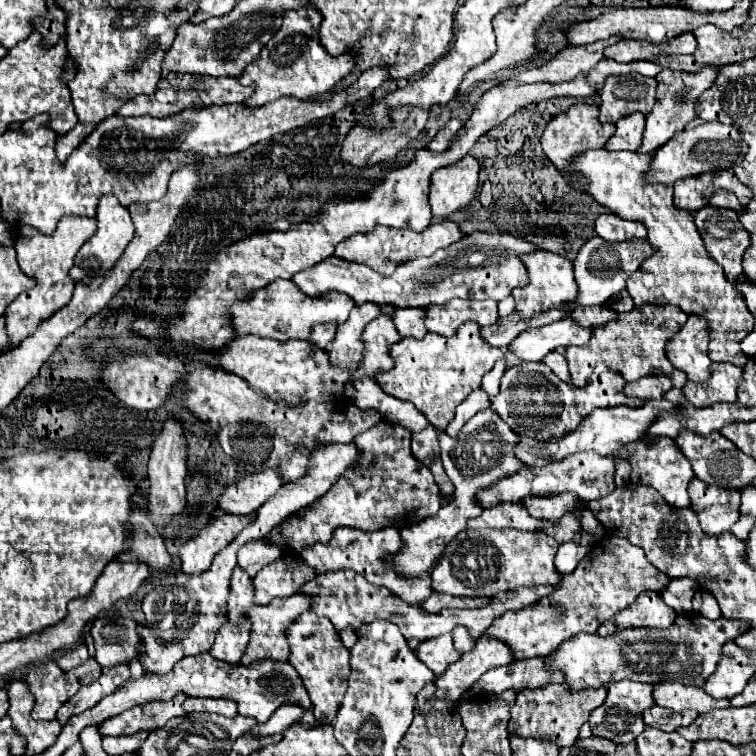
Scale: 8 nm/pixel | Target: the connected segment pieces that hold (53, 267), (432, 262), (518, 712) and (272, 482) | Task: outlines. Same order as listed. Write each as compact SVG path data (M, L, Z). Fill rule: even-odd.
M63 217L57 223L57 229L51 235L33 233L31 237L17 237L15 249L17 249L17 261L19 267L31 277L37 277L37 285L29 289L27 293L21 293L5 311L7 315L7 333L13 341L11 347L17 347L27 335L31 335L39 321L51 317L55 311L65 307L73 293L73 281L69 277L69 269L73 267L73 259L79 251L79 247L95 233L95 217Z
M471 233L463 235L457 243L447 249L439 249L433 257L421 257L401 263L389 277L371 271L359 263L347 263L339 257L325 259L323 263L295 275L295 285L311 295L319 297L327 291L339 291L349 295L357 305L365 301L389 303L395 307L425 307L447 303L449 299L493 299L501 301L511 295L511 289L527 285L527 267L523 267L521 255L527 251L541 251L525 239L513 235L493 233Z
M549 684L551 685L517 693L517 701L511 709L509 733L517 733L521 737L523 733L533 733L535 739L551 739L559 747L569 747L575 743L579 729L589 719L591 711L605 701L607 691L599 687L599 689L583 689L583 691L571 693L567 685ZM539 711L545 711L545 713L539 713Z
M265 469L255 475L243 477L239 483L227 487L219 497L219 509L233 515L253 515L271 495L283 485L281 471Z

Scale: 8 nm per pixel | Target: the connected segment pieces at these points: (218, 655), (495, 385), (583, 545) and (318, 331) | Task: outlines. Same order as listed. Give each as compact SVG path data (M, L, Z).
M241 623L241 625L223 625L217 633L217 639L211 647L211 655L215 659L227 661L227 663L239 663L239 657L245 651L245 643L247 643L247 635L239 635L239 633L247 633L249 631L249 623Z
M501 359L499 363L495 363L495 367L487 375L483 375L483 383L487 383L487 395L489 397L495 397L499 393L499 381L501 381L505 369L507 369L505 359Z
M583 535L581 543L569 541L569 543L561 545L559 547L559 553L555 557L555 567L559 569L559 573L571 573L571 571L575 571L575 567L579 565L579 561L591 549L591 543L595 543L593 537L591 535Z
M327 323L327 325L319 325L313 329L309 341L317 347L327 347L327 343L335 337L335 325L333 323Z

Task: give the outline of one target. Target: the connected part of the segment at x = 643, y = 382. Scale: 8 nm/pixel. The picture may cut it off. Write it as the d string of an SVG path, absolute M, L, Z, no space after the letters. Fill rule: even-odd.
M649 375L647 379L637 379L635 383L625 385L625 395L627 397L639 397L639 399L661 399L665 391L673 387L671 379L665 375Z

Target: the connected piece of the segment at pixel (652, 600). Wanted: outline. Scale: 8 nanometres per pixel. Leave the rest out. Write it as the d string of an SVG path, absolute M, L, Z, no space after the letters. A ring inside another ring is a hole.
M645 591L631 603L631 607L619 611L603 627L599 627L599 635L611 635L615 631L627 627L653 627L653 629L667 629L675 621L675 611L663 603L659 593Z

